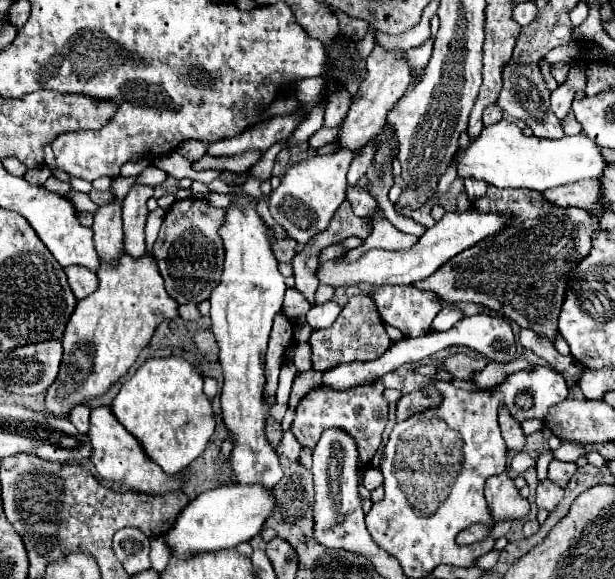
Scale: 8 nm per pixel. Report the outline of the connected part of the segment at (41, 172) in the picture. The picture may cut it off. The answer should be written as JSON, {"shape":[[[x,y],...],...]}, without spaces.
{"shape":[[[38,166],[38,168],[30,168],[26,174],[24,174],[24,178],[30,182],[30,184],[44,184],[48,178],[52,176],[52,172],[46,168],[46,166]]]}

